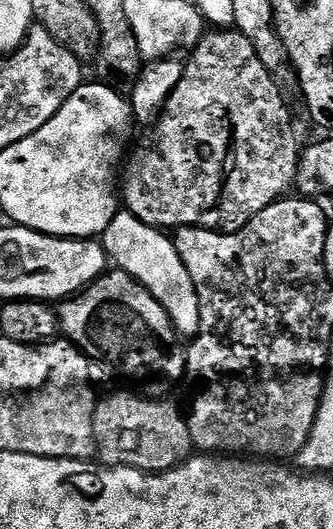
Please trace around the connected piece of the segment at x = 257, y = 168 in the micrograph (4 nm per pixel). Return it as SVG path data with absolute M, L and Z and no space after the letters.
M247 40L247 49L249 49L249 51L245 51L245 53L215 53L215 51L213 51L213 53L203 53L203 55L201 55L201 50L199 50L199 53L191 53L187 59L187 61L195 61L195 63L189 63L193 67L191 71L195 71L195 67L205 67L205 75L203 75L203 79L197 79L197 77L195 77L195 81L201 81L201 83L195 83L195 87L193 87L193 83L185 83L181 79L179 85L183 85L183 87L179 89L179 93L175 93L175 99L171 101L171 105L165 105L161 110L161 116L157 118L157 122L152 128L152 131L154 130L153 140L150 141L149 147L143 148L142 151L135 152L134 155L132 152L132 154L128 156L127 166L123 171L123 207L128 214L134 215L136 219L143 221L148 227L156 227L158 229L169 229L165 227L170 227L170 229L176 229L179 227L205 227L208 231L220 231L222 233L226 231L237 231L239 228L248 225L248 223L250 223L250 221L254 219L260 211L267 209L272 203L275 203L278 199L282 198L282 196L288 192L285 191L288 187L292 188L294 186L295 178L297 176L297 156L299 154L299 146L297 147L297 139L293 136L293 123L289 120L289 107L285 104L285 99L281 96L281 91L277 88L277 83L273 80L272 73L265 68L268 67L266 60L262 59L261 56L257 54L255 45L251 40Z

